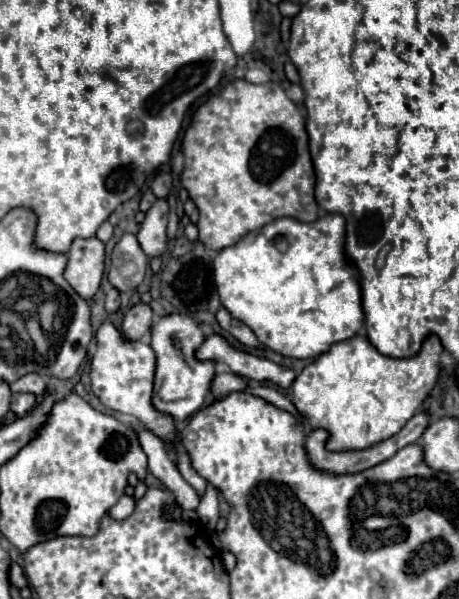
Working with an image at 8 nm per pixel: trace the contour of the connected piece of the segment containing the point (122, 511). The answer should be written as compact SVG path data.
M122 496L122 498L108 510L108 516L112 516L114 520L124 520L124 518L128 518L132 512L134 512L134 500L132 500L132 496Z

